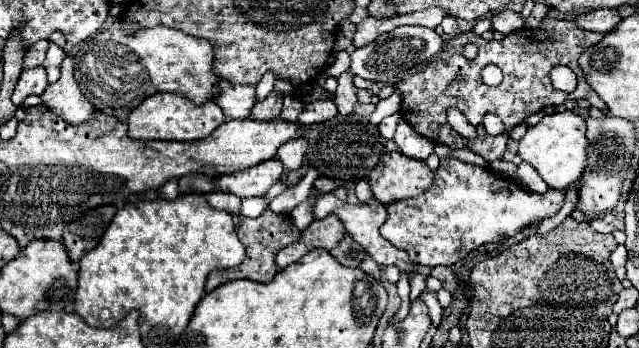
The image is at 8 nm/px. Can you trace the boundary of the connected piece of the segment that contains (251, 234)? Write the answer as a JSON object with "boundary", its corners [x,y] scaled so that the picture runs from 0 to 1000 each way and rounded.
{"boundary":[[[415,603],[402,626],[380,626],[377,644],[371,649],[371,678],[383,701],[383,713],[387,713],[383,747],[374,764],[358,770],[358,776],[333,776],[327,787],[327,799],[324,799],[324,816],[321,816],[324,839],[333,839],[340,822],[346,822],[352,810],[362,810],[362,805],[374,805],[374,799],[396,805],[396,810],[421,810],[433,787],[430,730],[443,707],[452,707],[452,701],[465,695],[468,678],[471,678],[471,667],[459,649],[459,638],[455,638],[455,626],[449,615],[433,615],[433,609]]]}

